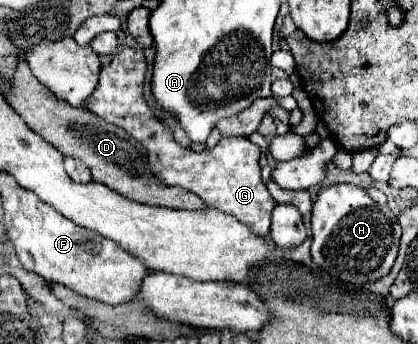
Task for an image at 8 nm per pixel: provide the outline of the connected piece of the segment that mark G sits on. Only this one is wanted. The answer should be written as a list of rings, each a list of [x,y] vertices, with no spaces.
[[[124,47],[118,55],[114,55],[112,63],[102,67],[100,83],[96,91],[90,95],[86,107],[94,111],[108,123],[124,127],[134,139],[138,139],[146,153],[152,171],[162,183],[182,187],[186,191],[196,193],[208,207],[220,209],[228,215],[234,215],[240,223],[252,229],[258,237],[270,237],[270,219],[276,207],[276,201],[268,193],[266,185],[260,179],[260,155],[262,149],[254,145],[246,137],[228,137],[220,139],[218,145],[204,153],[194,153],[190,147],[180,147],[170,129],[166,129],[146,105],[142,97],[142,83],[146,75],[146,59],[140,51]]]

